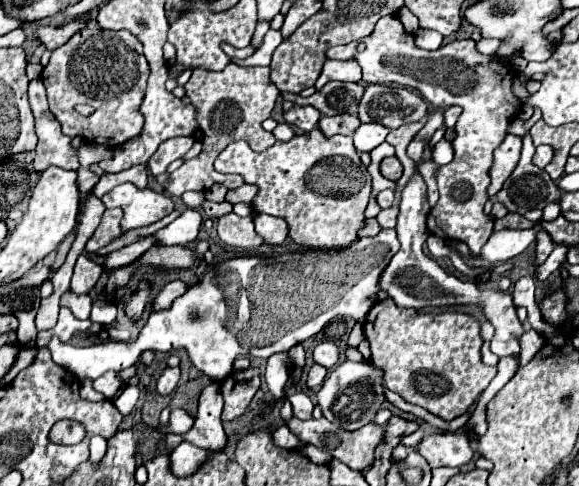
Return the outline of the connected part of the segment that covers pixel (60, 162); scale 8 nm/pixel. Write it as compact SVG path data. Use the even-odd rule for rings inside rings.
M31 80L29 82L29 104L33 108L33 114L37 116L37 148L35 148L35 160L33 166L37 172L43 172L49 166L61 166L61 168L73 168L78 170L77 150L71 146L71 138L65 136L59 128L59 122L51 114L45 98L43 80Z

